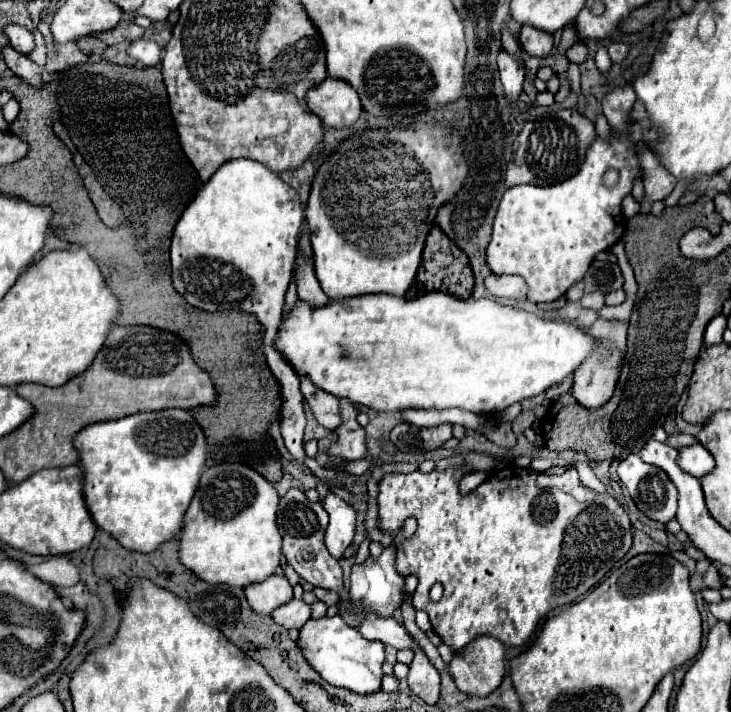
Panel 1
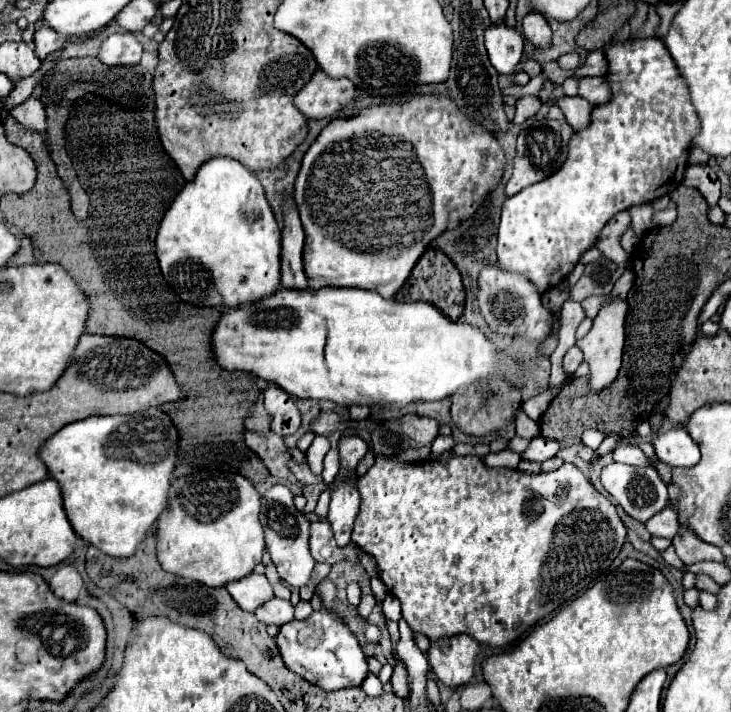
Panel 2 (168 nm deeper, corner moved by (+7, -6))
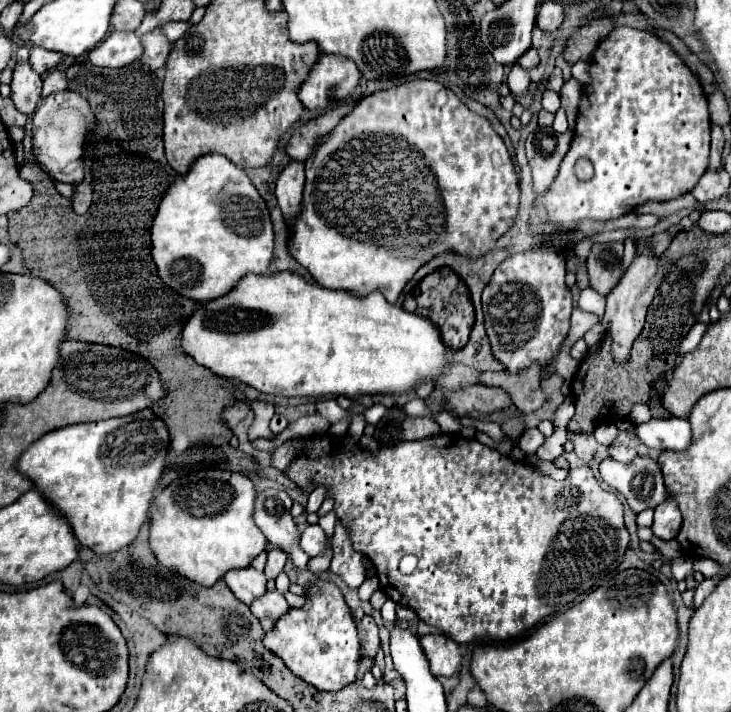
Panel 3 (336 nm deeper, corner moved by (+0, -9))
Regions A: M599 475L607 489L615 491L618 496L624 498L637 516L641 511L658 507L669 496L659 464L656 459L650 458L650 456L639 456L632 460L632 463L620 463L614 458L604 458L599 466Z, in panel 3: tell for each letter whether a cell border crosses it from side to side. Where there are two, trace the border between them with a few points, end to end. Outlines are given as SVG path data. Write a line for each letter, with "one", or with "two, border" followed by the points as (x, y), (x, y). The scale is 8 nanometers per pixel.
A: one

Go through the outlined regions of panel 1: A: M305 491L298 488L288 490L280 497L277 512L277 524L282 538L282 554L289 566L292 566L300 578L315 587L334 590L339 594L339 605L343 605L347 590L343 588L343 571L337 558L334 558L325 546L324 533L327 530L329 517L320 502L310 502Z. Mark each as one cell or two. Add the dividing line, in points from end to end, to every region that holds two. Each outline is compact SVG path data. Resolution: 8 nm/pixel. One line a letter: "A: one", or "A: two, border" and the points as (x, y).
A: one

